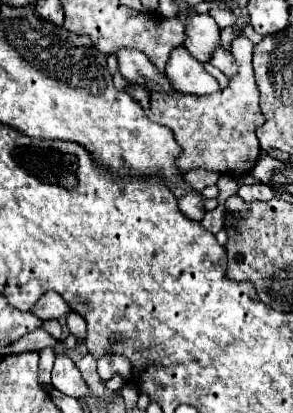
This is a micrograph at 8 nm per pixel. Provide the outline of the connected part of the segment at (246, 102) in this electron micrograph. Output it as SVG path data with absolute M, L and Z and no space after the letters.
M240 35L232 41L232 55L236 57L240 69L238 77L230 79L228 89L220 89L212 95L168 95L150 91L136 83L132 83L132 87L128 89L130 97L140 103L148 119L172 129L176 143L182 147L182 155L176 163L182 171L208 169L232 177L240 177L242 173L248 175L252 171L260 153L256 129L266 123L258 105L260 93L252 69L252 51L254 43L248 37Z

